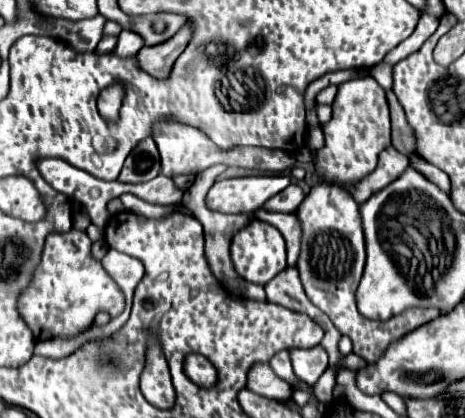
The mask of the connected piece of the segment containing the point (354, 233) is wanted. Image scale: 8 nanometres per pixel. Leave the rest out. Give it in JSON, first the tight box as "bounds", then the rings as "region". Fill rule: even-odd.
{"bounds":[295,183,443,363],"region":[[[319,183],[309,191],[309,195],[297,207],[295,215],[301,223],[301,251],[297,259],[297,271],[301,275],[305,293],[311,303],[333,321],[339,333],[353,341],[353,353],[369,363],[375,363],[383,357],[385,349],[393,341],[443,315],[439,309],[411,309],[399,317],[391,317],[391,321],[363,321],[355,307],[355,291],[365,267],[365,235],[359,205],[347,191]]]}

